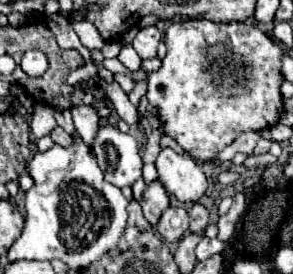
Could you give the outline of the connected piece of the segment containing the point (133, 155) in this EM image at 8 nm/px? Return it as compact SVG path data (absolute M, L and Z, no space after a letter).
M111 122L99 126L93 154L105 180L117 188L133 186L141 178L143 160L139 156L139 144L131 134L119 132Z

